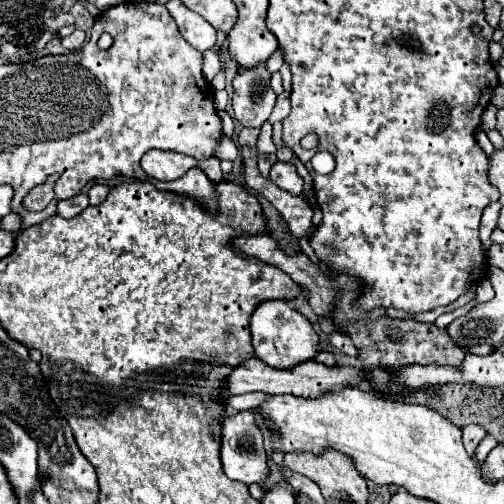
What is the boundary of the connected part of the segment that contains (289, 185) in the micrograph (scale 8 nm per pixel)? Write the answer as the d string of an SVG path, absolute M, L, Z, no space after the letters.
M276 162L276 164L272 166L272 170L270 170L270 180L272 180L278 188L282 188L282 190L294 194L294 196L300 196L300 194L302 194L302 184L304 184L304 182L302 182L302 178L298 176L296 166L294 166L292 162Z

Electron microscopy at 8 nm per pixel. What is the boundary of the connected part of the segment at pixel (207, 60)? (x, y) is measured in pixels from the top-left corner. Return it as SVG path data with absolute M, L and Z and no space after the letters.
M214 50L204 52L204 64L202 64L202 74L206 78L206 82L212 82L212 78L220 72L220 60L218 54Z

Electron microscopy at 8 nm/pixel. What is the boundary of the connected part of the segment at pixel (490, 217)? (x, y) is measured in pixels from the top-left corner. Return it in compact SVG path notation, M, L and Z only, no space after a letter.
M492 202L490 206L484 208L482 222L480 222L480 242L484 242L484 254L486 254L486 252L490 250L490 246L492 246L490 234L492 234L492 230L496 228L498 214L500 214L500 204L498 204L498 202Z

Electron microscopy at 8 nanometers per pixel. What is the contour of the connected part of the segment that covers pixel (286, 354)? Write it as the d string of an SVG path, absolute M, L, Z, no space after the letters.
M270 300L262 302L254 316L252 316L252 344L256 350L256 358L260 358L264 364L272 368L290 368L300 362L314 360L318 354L318 334L314 332L312 324L306 316L302 316L298 310L290 308L284 300Z

